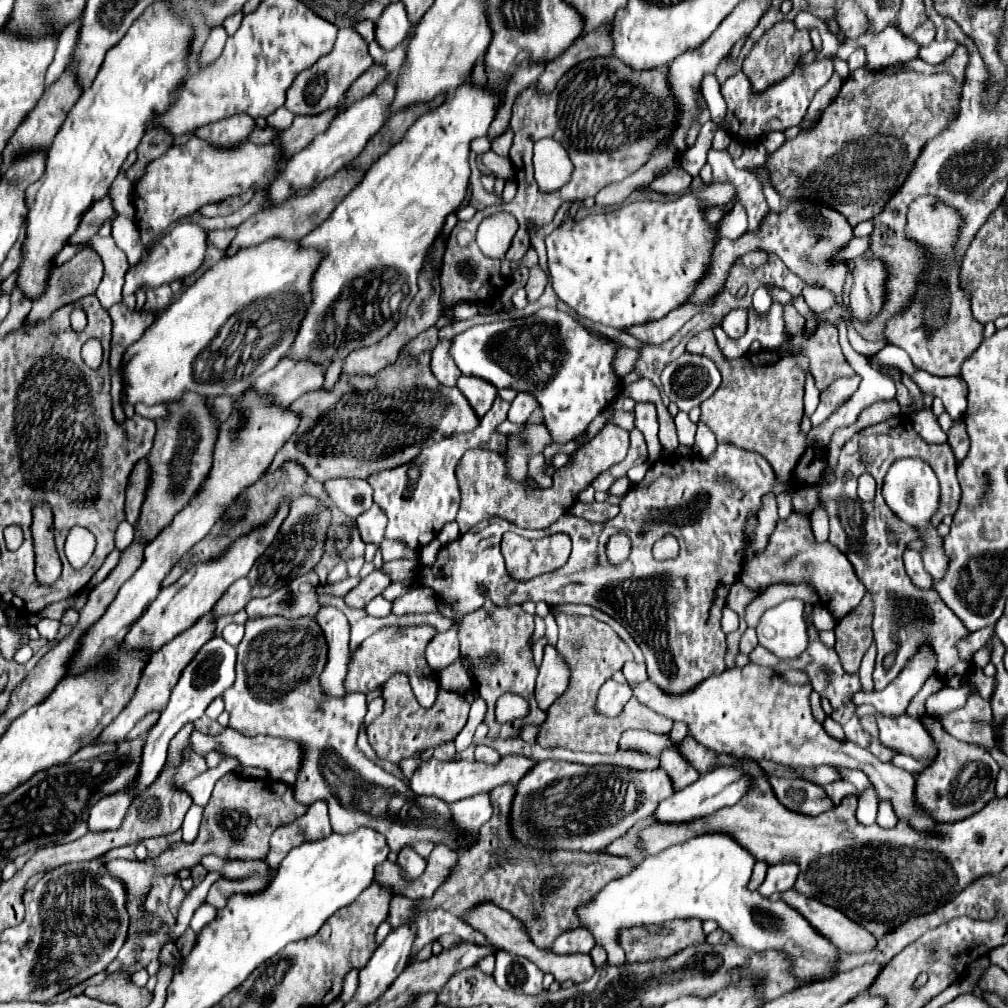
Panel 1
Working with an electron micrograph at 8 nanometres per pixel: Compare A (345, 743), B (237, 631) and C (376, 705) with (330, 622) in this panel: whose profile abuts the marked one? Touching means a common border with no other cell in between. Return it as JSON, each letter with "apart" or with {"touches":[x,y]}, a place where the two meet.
{"A":{"touches":[325,664]},"B":"apart","C":"apart"}

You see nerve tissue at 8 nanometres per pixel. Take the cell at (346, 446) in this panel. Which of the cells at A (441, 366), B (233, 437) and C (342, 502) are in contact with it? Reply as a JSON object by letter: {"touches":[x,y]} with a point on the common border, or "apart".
{"A":{"touches":[435,376]},"B":{"touches":[289,438]},"C":{"touches":[345,477]}}

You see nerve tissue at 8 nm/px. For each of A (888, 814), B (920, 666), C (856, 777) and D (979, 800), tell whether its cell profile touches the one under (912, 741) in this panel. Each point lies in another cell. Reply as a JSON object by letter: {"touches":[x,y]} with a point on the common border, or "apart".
{"A":"apart","B":{"touches":[878,711]},"C":"apart","D":{"touches":[932,739]}}

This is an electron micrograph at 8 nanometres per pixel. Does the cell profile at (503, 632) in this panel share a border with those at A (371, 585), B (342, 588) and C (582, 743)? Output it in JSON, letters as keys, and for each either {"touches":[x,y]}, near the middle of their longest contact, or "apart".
{"A":"apart","B":"apart","C":{"touches":[545,719]}}

